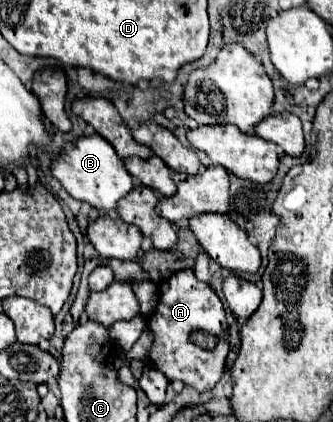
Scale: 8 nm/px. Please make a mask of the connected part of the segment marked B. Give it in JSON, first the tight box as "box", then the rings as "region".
{"box":[51,134,133,212],"region":[[[99,134],[83,136],[77,142],[67,144],[61,152],[61,158],[51,164],[51,172],[75,200],[87,202],[99,212],[117,212],[119,200],[133,190],[133,178],[129,176],[123,160]]]}

